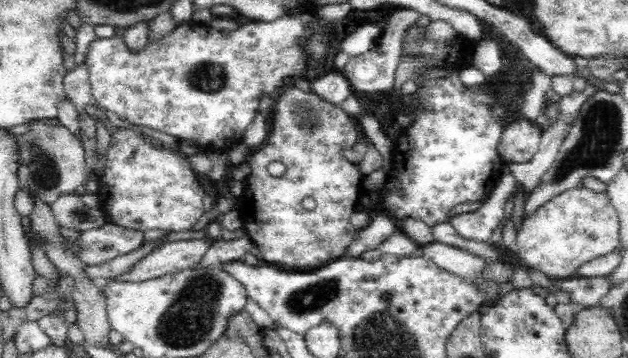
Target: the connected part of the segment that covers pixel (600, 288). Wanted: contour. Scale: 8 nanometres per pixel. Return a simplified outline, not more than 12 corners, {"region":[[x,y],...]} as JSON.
{"region":[[574,277],[556,280],[578,308],[598,305],[608,280]]}

